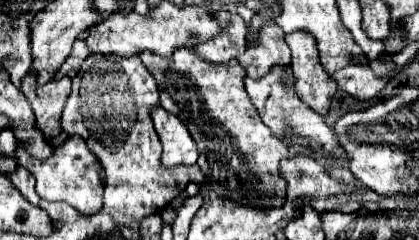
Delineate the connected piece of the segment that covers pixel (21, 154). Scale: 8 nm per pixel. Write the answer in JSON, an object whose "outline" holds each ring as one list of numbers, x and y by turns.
{"outline":[[71,136,63,144,55,146,55,152,47,160,37,160,29,156,23,146,17,146,17,162,27,168,37,178,37,194,43,200,63,200,69,202,78,211,95,211,103,208,104,186,101,186,99,170,101,164,97,162,95,154,85,146,85,142,79,136]]}

